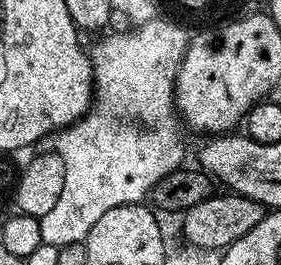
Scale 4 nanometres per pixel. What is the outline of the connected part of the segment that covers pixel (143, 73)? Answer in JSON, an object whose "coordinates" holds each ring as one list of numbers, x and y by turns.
{"coordinates":[[155,18,131,27,129,32,110,32,89,53,94,68,92,107,81,120,63,128,53,137,53,151,60,157,60,167,66,172,60,199,48,214,40,218,40,234,44,244,62,248,66,244,80,244,108,210,125,204,141,204,151,190,168,174,183,167,182,136,174,125,176,101,174,81,186,53,188,32,170,20]]}

